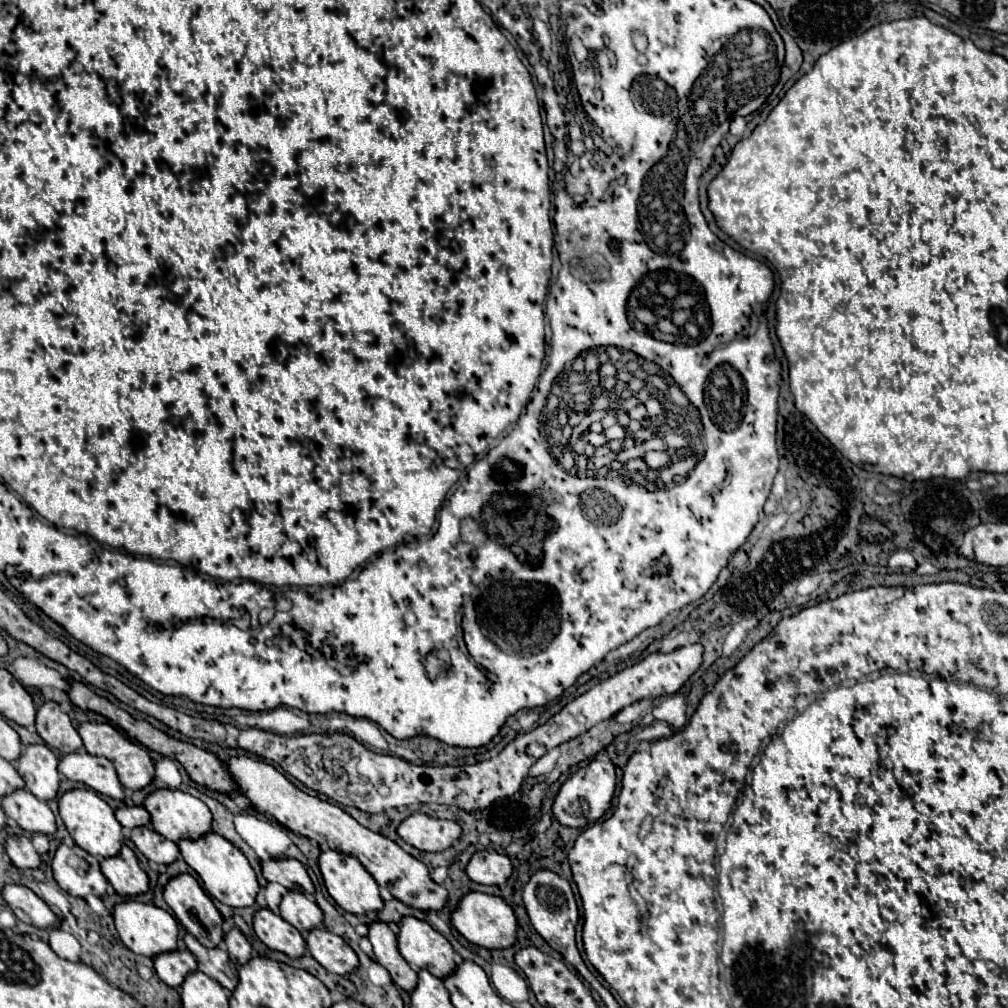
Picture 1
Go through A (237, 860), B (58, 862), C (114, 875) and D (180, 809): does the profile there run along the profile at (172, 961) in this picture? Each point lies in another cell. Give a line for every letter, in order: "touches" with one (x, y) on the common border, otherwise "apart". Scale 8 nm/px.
A: apart
B: apart
C: apart
D: apart

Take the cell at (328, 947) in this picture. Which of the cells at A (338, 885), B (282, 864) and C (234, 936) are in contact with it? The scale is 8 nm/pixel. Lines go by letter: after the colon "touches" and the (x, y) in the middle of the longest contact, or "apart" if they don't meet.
A: apart
B: apart
C: apart

